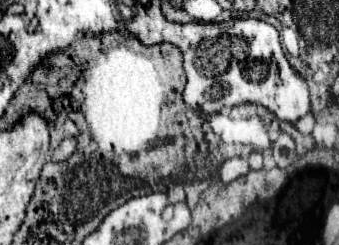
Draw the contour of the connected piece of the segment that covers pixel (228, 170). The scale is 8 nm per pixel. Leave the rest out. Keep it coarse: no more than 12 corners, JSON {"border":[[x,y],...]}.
{"border":[[229,158],[221,168],[221,182],[229,184],[249,172],[245,158]]}

